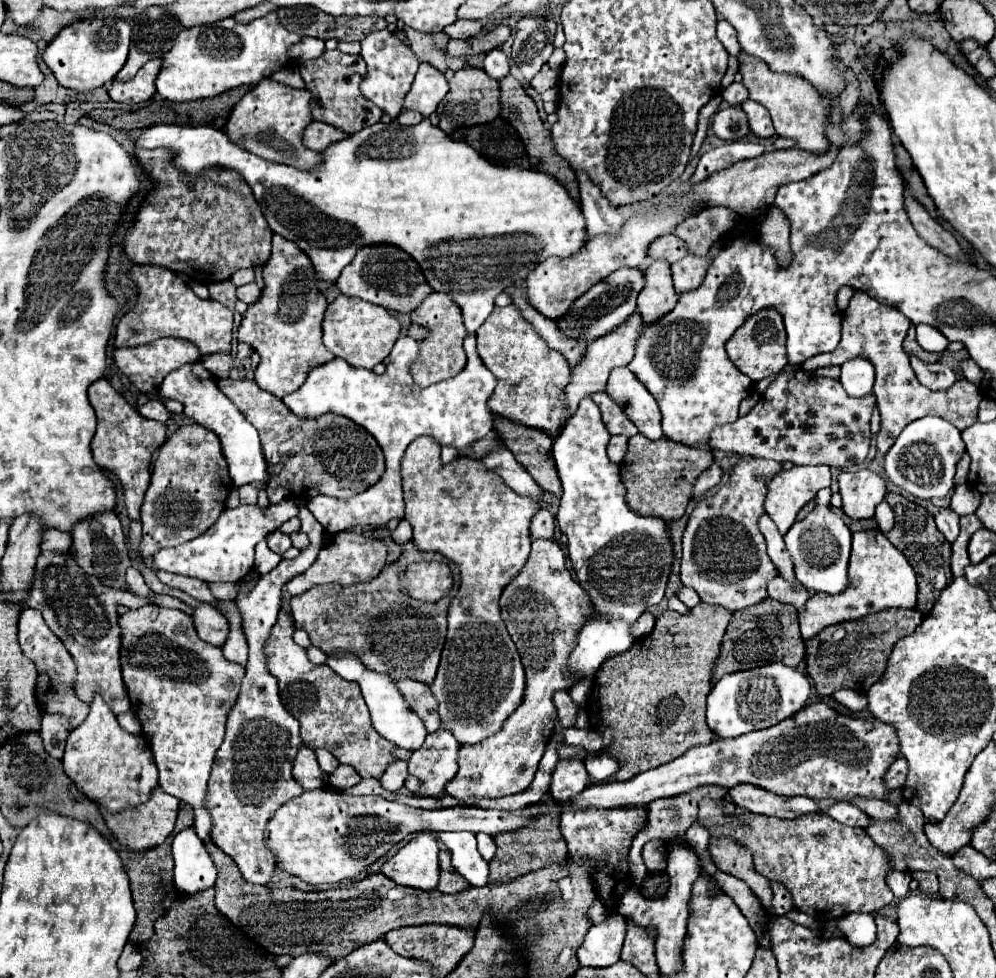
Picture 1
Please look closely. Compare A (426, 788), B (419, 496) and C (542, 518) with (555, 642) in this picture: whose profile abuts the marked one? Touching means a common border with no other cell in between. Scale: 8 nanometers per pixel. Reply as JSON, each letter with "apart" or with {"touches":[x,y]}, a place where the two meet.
{"A":{"touches":[455,771]},"B":{"touches":[515,648]},"C":{"touches":[543,538]}}

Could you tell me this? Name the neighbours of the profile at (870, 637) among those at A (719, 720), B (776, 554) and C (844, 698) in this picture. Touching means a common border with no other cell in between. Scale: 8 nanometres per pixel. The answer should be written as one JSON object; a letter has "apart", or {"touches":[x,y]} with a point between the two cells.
{"A":{"touches":[810,680]},"B":"apart","C":{"touches":[849,688]}}

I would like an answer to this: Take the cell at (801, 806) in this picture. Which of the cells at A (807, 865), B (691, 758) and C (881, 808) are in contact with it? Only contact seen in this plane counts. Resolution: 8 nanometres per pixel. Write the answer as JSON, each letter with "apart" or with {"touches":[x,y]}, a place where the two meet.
{"A":{"touches":[771,815]},"B":{"touches":[771,789]},"C":"apart"}

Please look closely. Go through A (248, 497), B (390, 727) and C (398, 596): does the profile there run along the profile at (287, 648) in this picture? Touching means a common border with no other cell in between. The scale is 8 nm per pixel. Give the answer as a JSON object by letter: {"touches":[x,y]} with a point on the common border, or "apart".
{"A":"apart","B":{"touches":[364,701]},"C":{"touches":[292,621]}}

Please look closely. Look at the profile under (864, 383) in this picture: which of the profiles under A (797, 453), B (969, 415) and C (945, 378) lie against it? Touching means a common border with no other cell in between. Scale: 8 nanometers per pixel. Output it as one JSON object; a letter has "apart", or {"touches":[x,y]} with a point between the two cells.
{"A":{"touches":[849,395]},"B":{"touches":[870,363]},"C":"apart"}

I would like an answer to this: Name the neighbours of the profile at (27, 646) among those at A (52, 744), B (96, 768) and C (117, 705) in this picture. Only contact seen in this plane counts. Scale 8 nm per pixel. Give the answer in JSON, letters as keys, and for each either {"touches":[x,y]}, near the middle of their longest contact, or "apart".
{"A":{"touches":[61,714]},"B":{"touches":[83,719]},"C":{"touches":[66,649]}}

